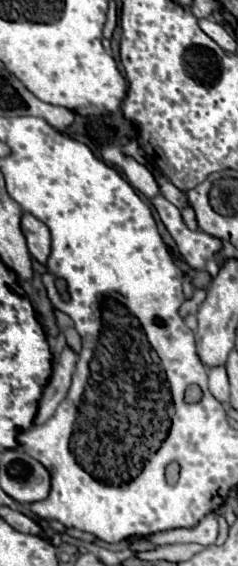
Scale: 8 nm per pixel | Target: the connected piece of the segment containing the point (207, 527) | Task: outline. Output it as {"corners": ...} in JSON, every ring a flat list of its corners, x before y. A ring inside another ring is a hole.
{"corners":[[207,514,195,528,177,528,177,530,157,532,145,540,157,546,177,544,177,542,197,542,201,546,209,546,209,544,215,544,217,540,217,518,215,514]]}

